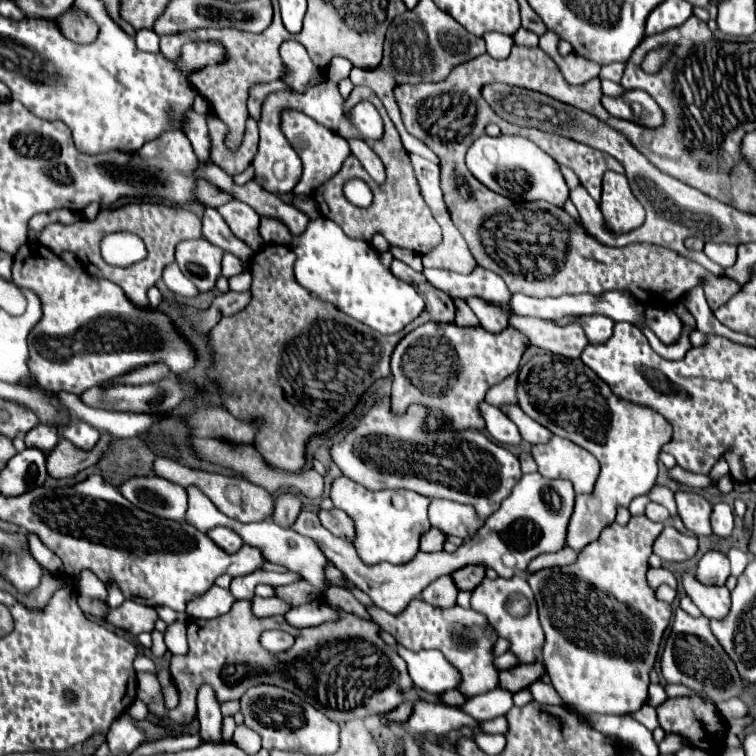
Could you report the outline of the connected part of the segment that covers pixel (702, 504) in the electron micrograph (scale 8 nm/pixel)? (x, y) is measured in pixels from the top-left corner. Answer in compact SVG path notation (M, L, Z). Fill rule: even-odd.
M678 491L676 493L678 515L684 521L684 527L694 535L712 535L710 513L712 505L698 493Z

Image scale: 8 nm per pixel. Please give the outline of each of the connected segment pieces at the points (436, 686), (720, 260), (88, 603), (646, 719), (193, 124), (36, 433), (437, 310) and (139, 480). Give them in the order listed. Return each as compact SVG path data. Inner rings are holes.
M398 647L400 657L408 663L408 673L418 689L440 695L448 689L456 689L460 673L440 655L440 651L408 651Z
M708 241L704 247L704 253L722 267L732 267L736 263L736 245L728 243L712 243Z
M79 596L78 605L86 615L94 615L100 619L106 615L107 605L99 600Z
M644 705L642 709L638 709L634 715L632 715L634 719L638 719L644 727L648 727L648 729L656 729L658 727L658 715L656 715L656 707L652 707L652 705Z
M190 113L184 123L184 135L190 139L194 153L202 163L212 163L210 159L210 135L208 135L208 123L206 115L200 113Z
M40 423L26 435L26 445L36 447L40 451L52 451L52 447L56 447L58 439L60 439L60 435L58 435L56 427L48 427L48 425Z
M392 261L390 271L400 277L402 281L410 283L412 287L416 287L418 295L424 297L424 311L420 315L422 321L436 321L436 323L454 323L454 301L440 289L436 289L434 285L430 285L426 281L426 277L422 273L416 273L414 269L410 269L406 263L402 261Z
M142 475L126 479L118 489L132 505L140 507L142 511L178 523L186 521L188 495L186 489L176 483L170 483L156 475Z

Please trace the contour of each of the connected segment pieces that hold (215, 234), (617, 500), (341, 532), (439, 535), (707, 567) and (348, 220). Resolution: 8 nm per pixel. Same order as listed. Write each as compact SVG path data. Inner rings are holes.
M204 205L204 215L202 215L202 235L210 243L222 247L224 251L236 255L238 259L242 261L250 261L250 257L254 255L254 251L242 243L236 235L232 235L230 227L224 223L222 215L214 209L214 207L208 207Z
M538 351L520 365L516 397L528 417L548 427L554 435L584 447L600 461L602 471L594 493L576 495L574 515L568 525L568 547L580 551L614 521L616 507L628 507L634 497L646 495L654 487L658 455L662 445L672 439L672 425L660 413L614 395L582 359L548 351Z
M336 507L330 509L330 511L320 509L320 511L318 511L318 517L320 517L320 523L322 523L330 533L334 533L336 537L348 539L348 543L352 543L352 539L356 539L356 529L354 529L352 517L348 517L346 511L338 511Z
M432 527L432 529L422 537L422 541L420 541L420 551L424 551L424 553L442 551L444 543L446 543L446 533L440 531L440 529L436 529L436 527Z
M708 551L696 569L696 575L706 585L724 585L730 577L730 561L720 551Z
M356 87L350 97L348 97L348 106L344 106L346 110L351 109L358 103L358 101L370 101L378 113L382 115L384 119L384 137L380 140L366 140L367 144L370 146L370 149L382 159L384 167L388 167L386 171L386 183L368 183L370 189L374 191L374 201L370 207L362 209L362 207L354 207L352 203L346 201L346 197L342 195L342 185L352 179L352 177L360 177L364 179L363 181L374 182L365 169L362 167L358 159L353 155L354 165L353 169L340 169L332 179L328 179L324 185L320 185L316 189L316 193L312 195L312 199L318 203L318 209L324 217L332 217L332 221L336 221L346 233L348 237L356 237L356 239L364 239L364 241L370 241L376 233L380 233L382 237L388 239L388 243L392 245L398 245L398 247L406 247L406 249L412 249L414 253L418 255L424 255L428 253L430 249L438 247L440 241L442 241L442 231L440 231L440 225L436 223L436 219L432 217L430 209L426 207L426 201L422 199L420 195L420 187L416 183L416 177L414 177L414 171L412 171L412 163L408 159L408 151L404 149L402 141L400 141L400 135L394 127L394 123L390 121L384 105L380 103L380 99L370 91L370 89L362 89L362 87ZM392 183L392 185L388 185ZM328 205L328 207L324 207ZM394 205L396 209L390 213L386 211L386 207Z

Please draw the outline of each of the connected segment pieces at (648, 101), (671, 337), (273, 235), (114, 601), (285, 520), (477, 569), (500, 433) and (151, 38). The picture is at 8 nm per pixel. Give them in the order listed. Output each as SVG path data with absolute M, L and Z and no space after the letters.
M624 91L618 97L602 97L602 105L612 117L628 119L644 127L658 127L664 121L662 109L646 91Z
M648 307L646 309L646 319L648 319L652 331L660 337L662 343L678 341L680 333L682 333L682 321L674 313L672 307L668 307L668 309L664 309L664 307Z
M262 217L260 219L260 235L266 243L290 245L290 241L292 241L292 235L290 235L288 227L274 217Z
M106 583L106 585L108 590L106 603L108 603L110 607L120 607L120 603L124 602L124 595L122 595L122 591L120 591L114 583L112 583L112 585L108 585L108 583Z
M282 493L274 503L274 523L278 523L280 527L290 527L300 511L302 499L294 493Z
M468 565L468 567L460 567L452 573L458 589L462 591L472 591L476 585L480 585L480 581L484 579L484 565Z
M486 401L480 403L480 413L486 421L486 429L488 433L498 441L498 443L506 443L506 445L514 445L514 443L520 443L522 437L518 433L518 427L504 415L500 413L498 407L494 405L488 405Z
M140 29L136 31L136 45L142 51L158 51L158 35L152 29Z

